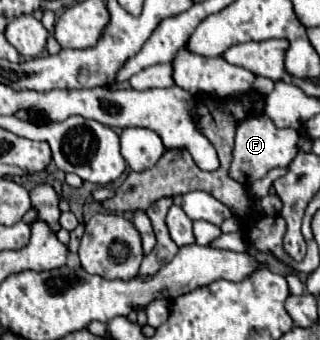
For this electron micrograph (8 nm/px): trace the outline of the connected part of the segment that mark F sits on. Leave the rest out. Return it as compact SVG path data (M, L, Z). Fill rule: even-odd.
M265 113L245 117L237 123L235 149L229 175L249 189L249 185L255 179L263 179L271 169L287 167L289 161L293 161L293 153L297 153L297 143L299 133L295 129L279 129Z

